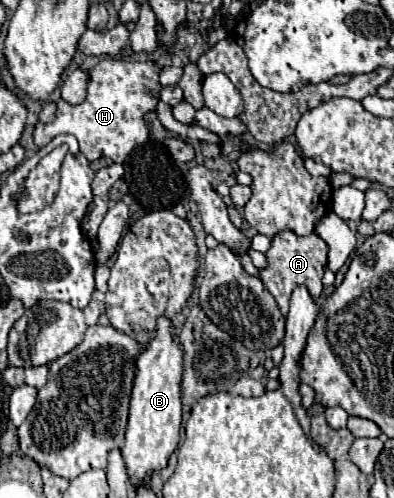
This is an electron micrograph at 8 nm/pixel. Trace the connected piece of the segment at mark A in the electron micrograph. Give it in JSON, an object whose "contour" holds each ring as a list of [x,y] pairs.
{"contour":[[[284,230],[282,234],[276,234],[272,238],[272,248],[266,252],[266,258],[268,258],[268,268],[260,272],[262,282],[268,288],[268,292],[276,298],[276,304],[284,316],[288,316],[290,296],[298,286],[306,286],[314,300],[320,298],[324,290],[322,276],[326,272],[326,258],[328,258],[328,244],[320,236],[310,234],[302,238],[302,236],[296,236],[294,232]]]}

